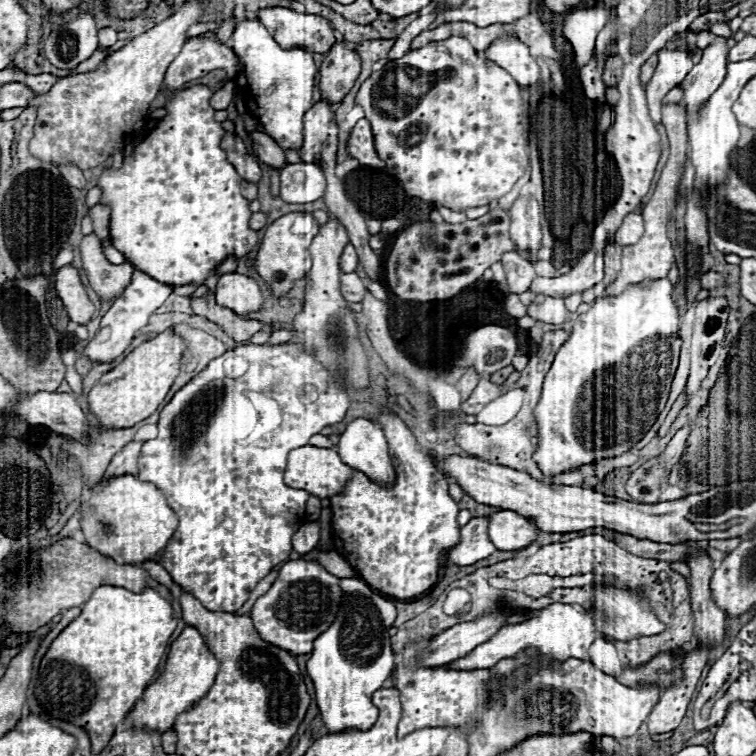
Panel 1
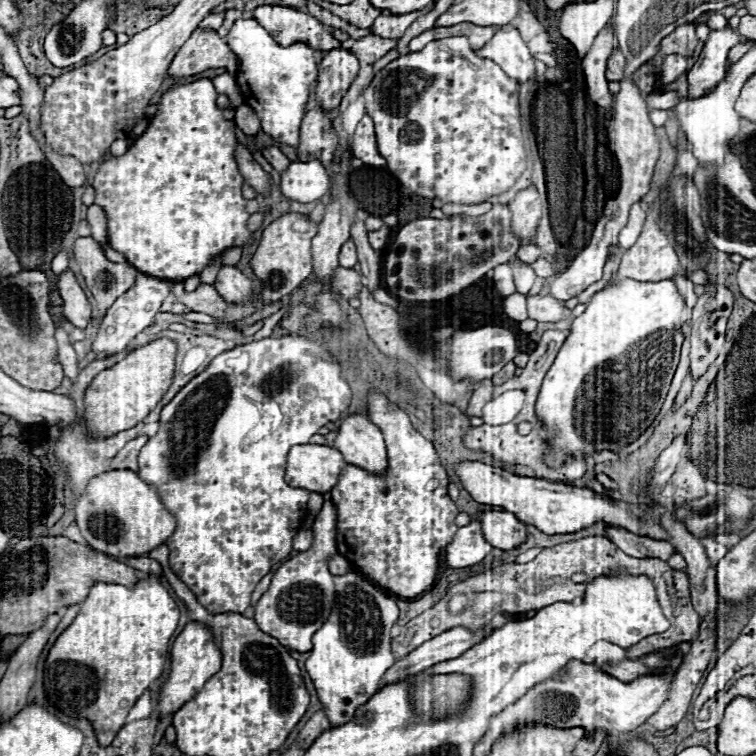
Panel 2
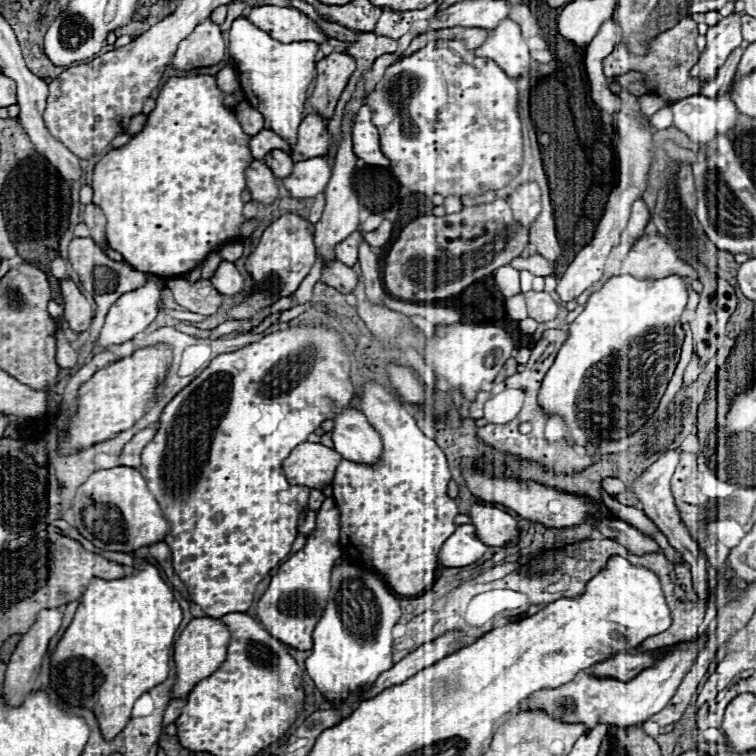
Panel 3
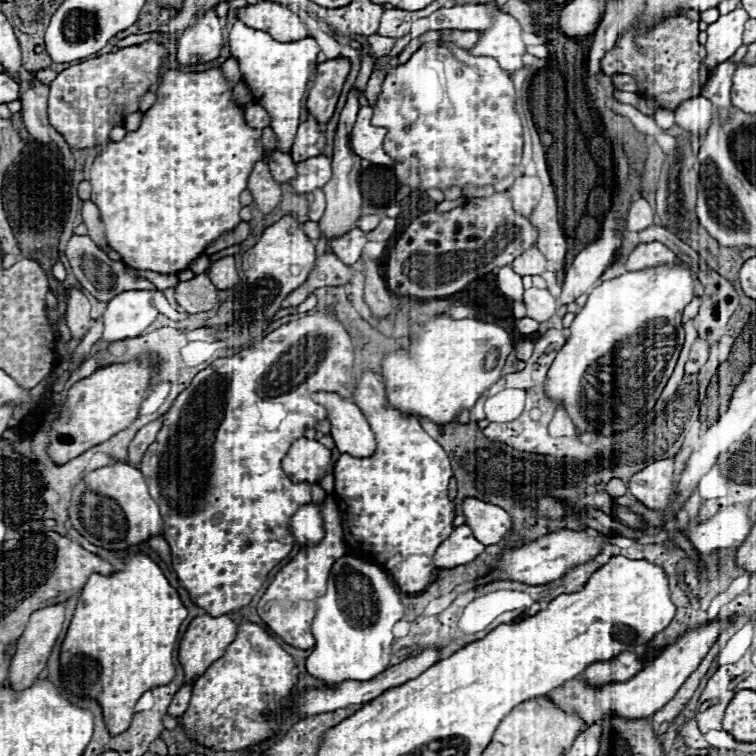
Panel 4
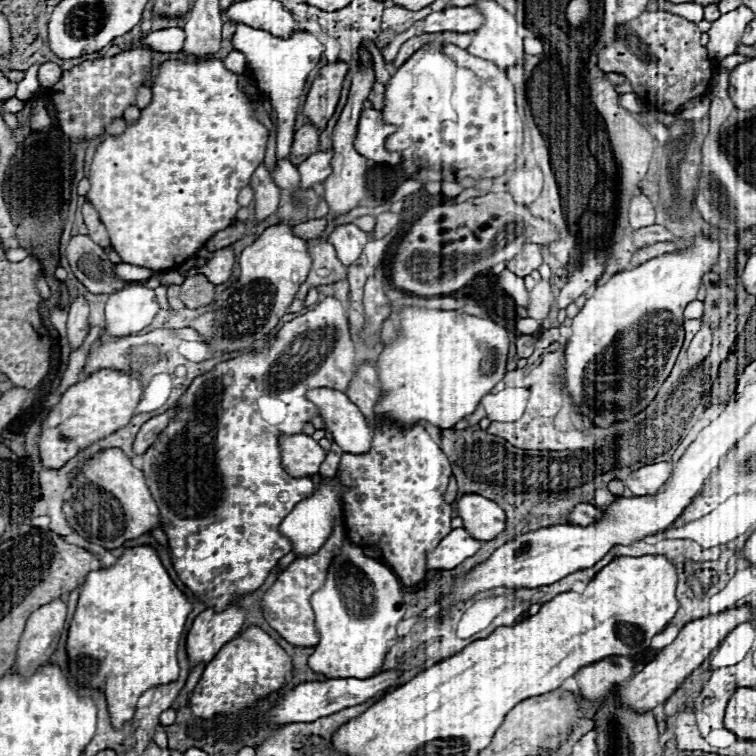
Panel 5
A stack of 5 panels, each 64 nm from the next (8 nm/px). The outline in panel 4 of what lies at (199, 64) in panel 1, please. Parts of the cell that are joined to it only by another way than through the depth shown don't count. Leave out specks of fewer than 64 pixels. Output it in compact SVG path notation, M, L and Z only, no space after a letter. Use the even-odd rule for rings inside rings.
M208 10L194 26L190 26L178 40L176 60L180 64L206 64L220 56L222 24L216 10Z

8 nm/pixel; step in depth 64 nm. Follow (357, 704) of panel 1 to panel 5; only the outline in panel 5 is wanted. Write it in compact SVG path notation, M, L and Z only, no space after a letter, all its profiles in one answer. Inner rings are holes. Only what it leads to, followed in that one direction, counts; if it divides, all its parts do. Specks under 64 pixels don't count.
M344 538L342 552L332 558L324 586L312 596L320 642L314 646L314 654L308 658L308 666L314 672L324 674L326 678L372 678L374 674L378 674L388 654L388 644L396 638L396 624L404 618L406 612L402 594L402 584L388 566L384 566L376 558L366 556L360 546Z

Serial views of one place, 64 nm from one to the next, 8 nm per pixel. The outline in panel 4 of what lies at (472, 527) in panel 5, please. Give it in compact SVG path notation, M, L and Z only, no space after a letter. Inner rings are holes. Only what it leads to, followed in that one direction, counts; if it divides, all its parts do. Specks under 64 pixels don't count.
M476 498L464 500L464 516L474 536L486 546L500 542L512 530L512 520L502 508Z

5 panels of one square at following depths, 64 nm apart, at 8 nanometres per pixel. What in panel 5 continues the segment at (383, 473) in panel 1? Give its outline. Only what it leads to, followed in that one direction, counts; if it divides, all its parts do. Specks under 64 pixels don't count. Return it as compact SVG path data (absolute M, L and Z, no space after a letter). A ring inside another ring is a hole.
M316 388L306 394L324 418L332 440L350 454L366 454L372 448L372 430L354 402L346 394L330 388Z

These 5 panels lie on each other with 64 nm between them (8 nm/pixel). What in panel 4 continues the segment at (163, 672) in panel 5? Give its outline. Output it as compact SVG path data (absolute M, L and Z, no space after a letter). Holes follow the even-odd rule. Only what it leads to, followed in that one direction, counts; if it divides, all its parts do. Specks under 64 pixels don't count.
M132 554L124 558L124 570L112 576L92 574L80 594L74 618L60 648L60 682L62 690L76 698L96 700L102 708L104 724L110 734L120 734L130 726L136 700L156 686L164 686L174 678L172 652L178 638L178 628L188 616L176 588L170 586L162 570L146 554Z

